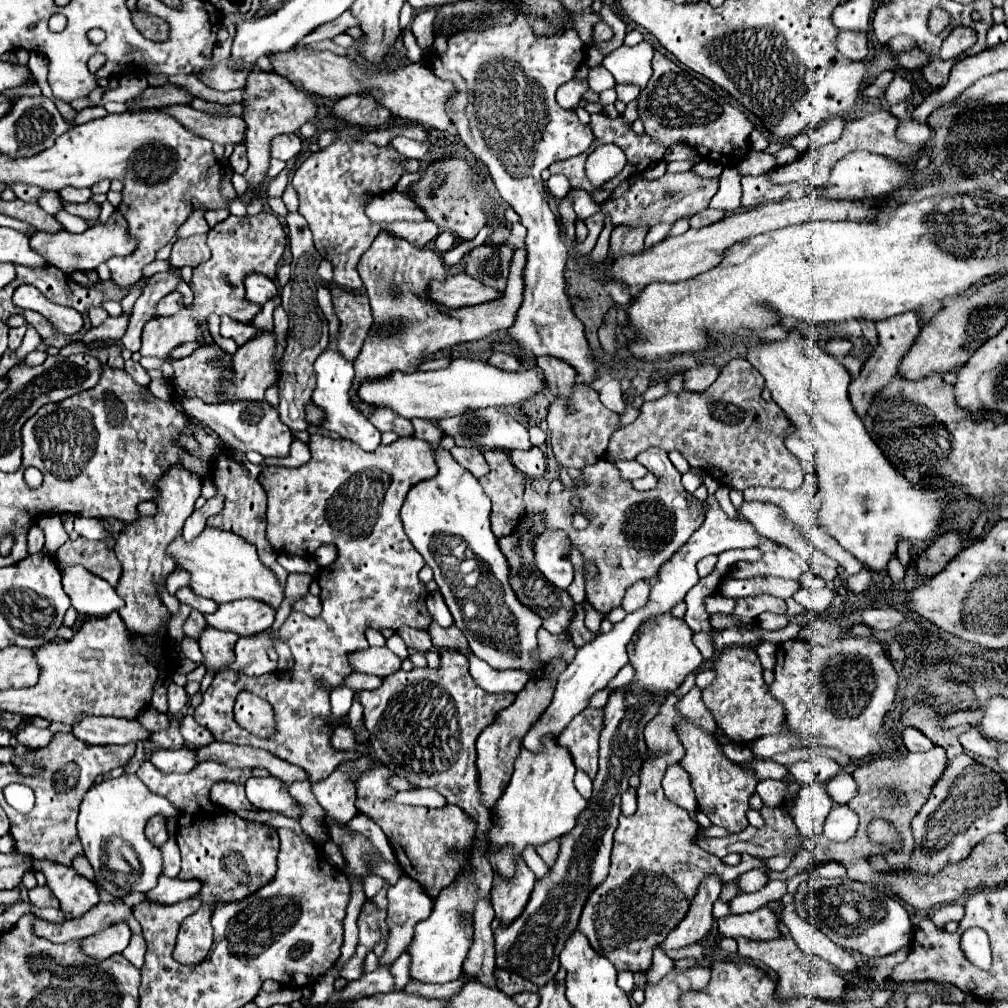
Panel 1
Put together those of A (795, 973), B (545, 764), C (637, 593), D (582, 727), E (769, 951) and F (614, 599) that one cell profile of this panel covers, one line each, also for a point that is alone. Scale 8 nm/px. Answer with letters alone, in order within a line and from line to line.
A E
B
C
D
F

